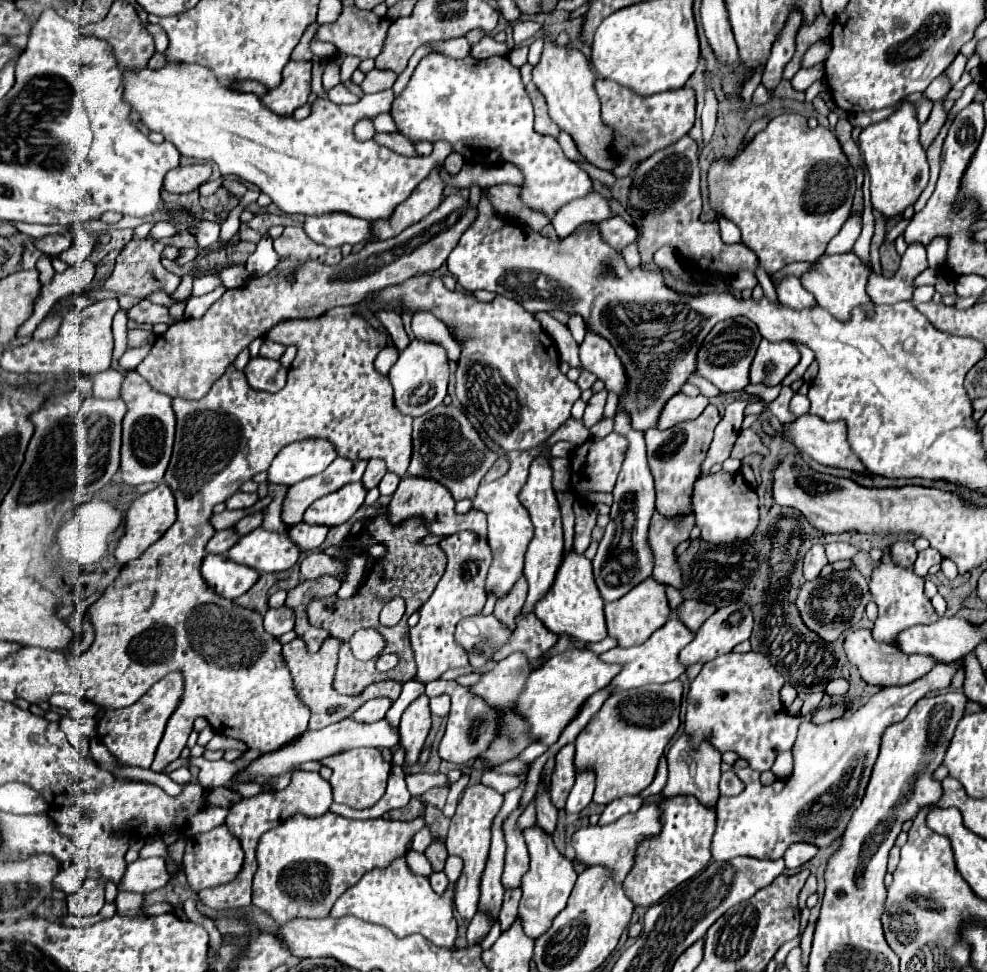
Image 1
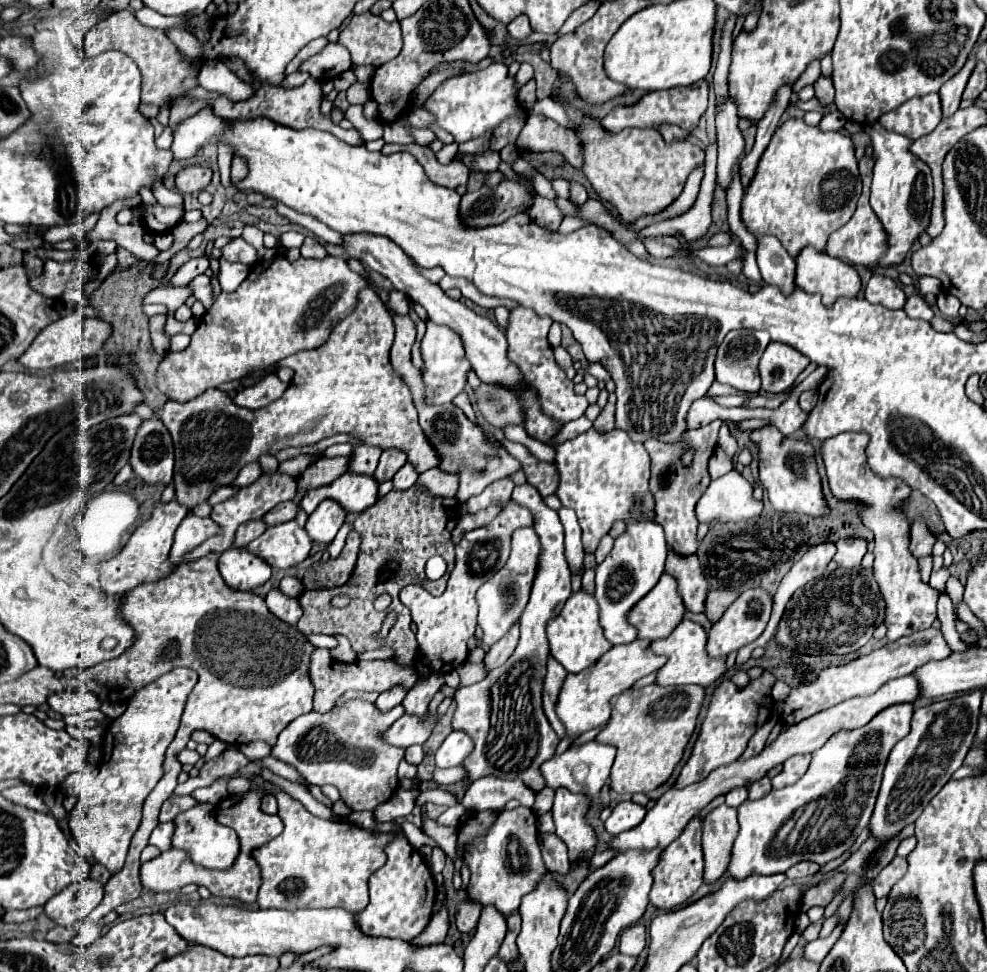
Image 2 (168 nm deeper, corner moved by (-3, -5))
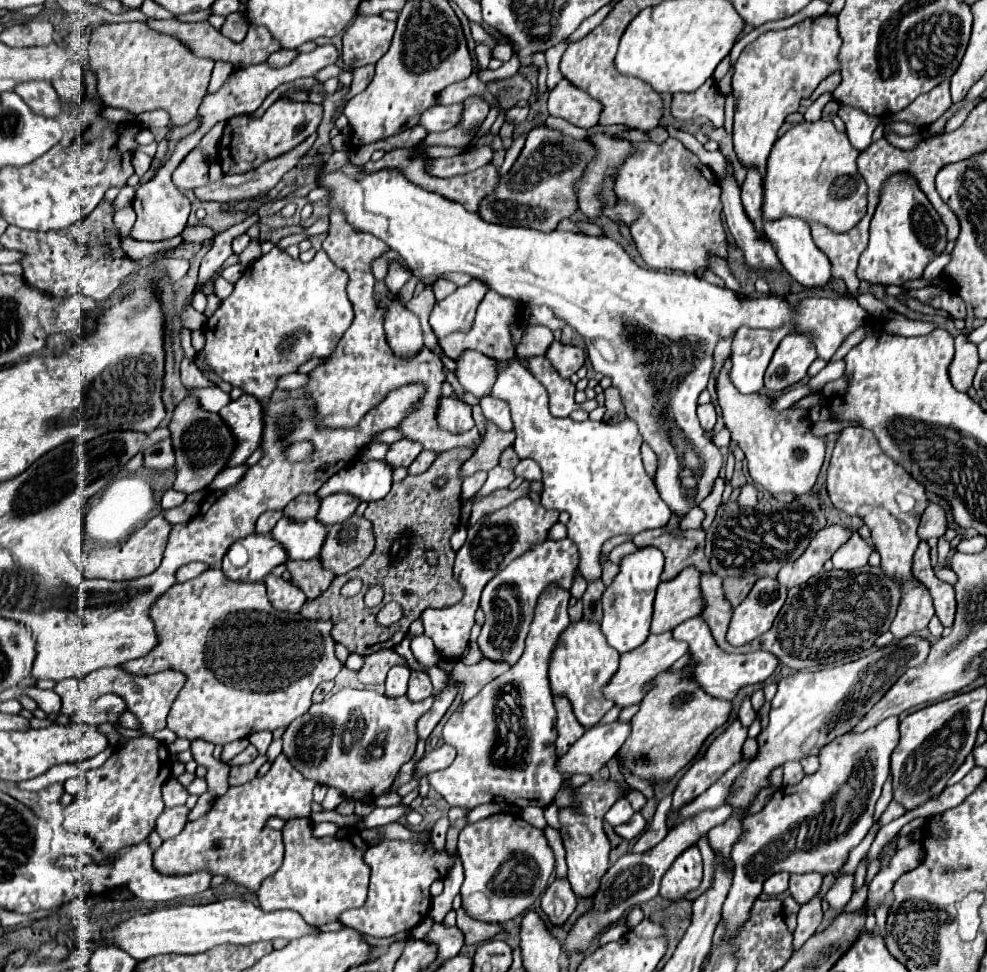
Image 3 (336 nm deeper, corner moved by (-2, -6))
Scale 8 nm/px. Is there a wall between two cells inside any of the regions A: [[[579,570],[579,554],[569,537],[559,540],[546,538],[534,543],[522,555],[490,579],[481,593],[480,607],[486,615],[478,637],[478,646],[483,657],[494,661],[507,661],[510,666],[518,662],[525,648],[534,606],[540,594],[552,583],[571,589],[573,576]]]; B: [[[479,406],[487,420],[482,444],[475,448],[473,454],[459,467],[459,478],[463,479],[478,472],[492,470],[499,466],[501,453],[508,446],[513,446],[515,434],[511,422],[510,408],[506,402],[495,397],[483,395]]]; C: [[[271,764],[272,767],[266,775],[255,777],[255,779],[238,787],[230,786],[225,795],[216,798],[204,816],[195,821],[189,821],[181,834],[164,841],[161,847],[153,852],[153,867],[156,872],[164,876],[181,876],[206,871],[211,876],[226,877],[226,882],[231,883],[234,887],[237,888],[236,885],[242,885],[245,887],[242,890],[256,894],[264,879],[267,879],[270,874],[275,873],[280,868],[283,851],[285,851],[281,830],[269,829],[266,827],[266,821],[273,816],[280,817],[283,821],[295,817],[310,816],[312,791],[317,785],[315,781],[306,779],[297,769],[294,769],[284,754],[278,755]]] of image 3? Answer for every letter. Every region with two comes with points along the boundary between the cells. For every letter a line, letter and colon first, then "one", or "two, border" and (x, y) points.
A: one
B: two, border (487, 420), (504, 431), (513, 430)
C: one

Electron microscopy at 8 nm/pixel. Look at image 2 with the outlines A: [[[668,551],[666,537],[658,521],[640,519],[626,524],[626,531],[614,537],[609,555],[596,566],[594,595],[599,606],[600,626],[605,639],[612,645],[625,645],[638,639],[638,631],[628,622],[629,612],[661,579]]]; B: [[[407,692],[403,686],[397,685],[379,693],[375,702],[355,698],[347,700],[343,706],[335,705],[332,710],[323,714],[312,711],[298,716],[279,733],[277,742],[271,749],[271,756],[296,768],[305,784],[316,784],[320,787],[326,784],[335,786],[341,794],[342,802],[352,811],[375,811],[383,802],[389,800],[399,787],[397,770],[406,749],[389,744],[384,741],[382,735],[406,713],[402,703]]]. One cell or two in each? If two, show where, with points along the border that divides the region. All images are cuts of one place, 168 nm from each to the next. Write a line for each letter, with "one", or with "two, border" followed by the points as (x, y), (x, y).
A: one
B: two, border (375, 702), (375, 705), (381, 711), (387, 711), (393, 706), (401, 704)

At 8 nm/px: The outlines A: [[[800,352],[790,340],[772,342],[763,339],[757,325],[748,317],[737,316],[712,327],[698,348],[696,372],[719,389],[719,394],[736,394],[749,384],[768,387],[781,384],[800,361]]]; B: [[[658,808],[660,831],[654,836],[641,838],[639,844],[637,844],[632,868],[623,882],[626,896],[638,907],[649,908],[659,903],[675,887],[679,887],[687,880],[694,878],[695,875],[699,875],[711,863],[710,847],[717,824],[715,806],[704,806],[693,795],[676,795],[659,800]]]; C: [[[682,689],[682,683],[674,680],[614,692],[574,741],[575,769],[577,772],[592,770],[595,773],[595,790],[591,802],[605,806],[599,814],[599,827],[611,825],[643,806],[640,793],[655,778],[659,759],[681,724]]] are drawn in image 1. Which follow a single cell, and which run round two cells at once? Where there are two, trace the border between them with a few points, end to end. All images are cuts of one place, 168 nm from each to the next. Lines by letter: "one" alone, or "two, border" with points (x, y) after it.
A: two, border (762, 337), (748, 370), (750, 383)
B: one
C: two, border (639, 795), (626, 794), (611, 800), (605, 806)

